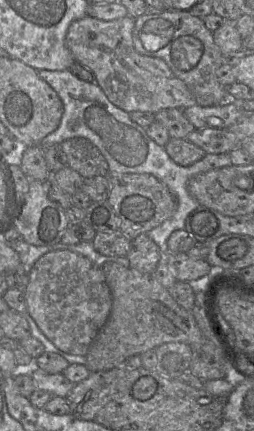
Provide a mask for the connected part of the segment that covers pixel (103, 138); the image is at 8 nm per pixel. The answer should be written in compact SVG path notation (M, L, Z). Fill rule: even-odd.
M38 70L38 75L46 81L62 100L64 112L59 127L37 146L60 145L65 140L80 137L89 140L103 155L108 163L109 175L150 174L168 187L178 200L174 216L160 226L150 230L147 235L158 245L165 256L168 252L167 241L177 230L183 230L187 216L198 206L188 193L187 184L195 176L214 169L231 166L229 154L206 154L191 166L176 164L164 147L155 143L146 130L133 122L129 113L113 105L102 89L96 84L79 79L70 70Z

